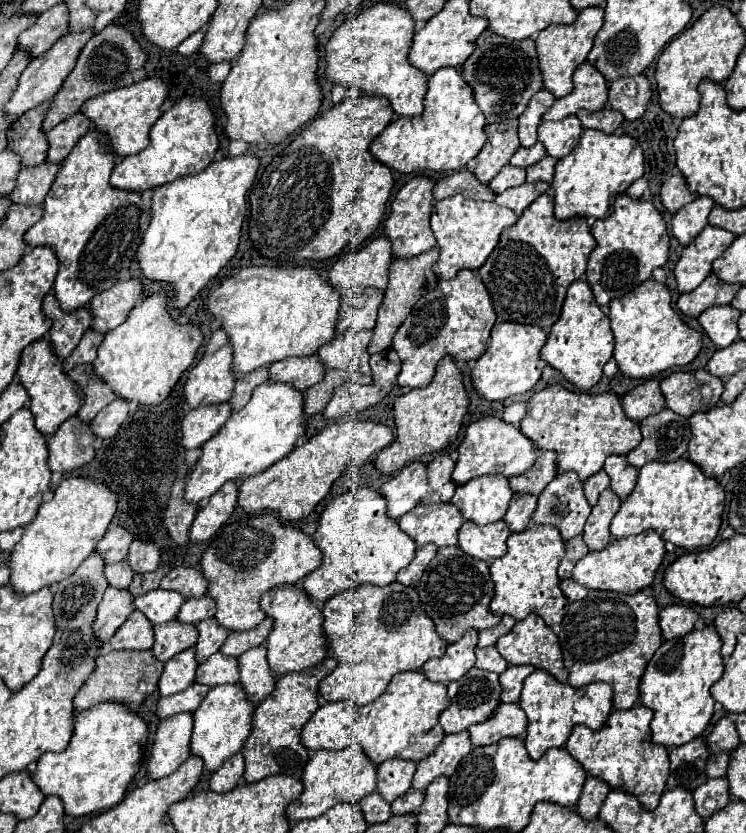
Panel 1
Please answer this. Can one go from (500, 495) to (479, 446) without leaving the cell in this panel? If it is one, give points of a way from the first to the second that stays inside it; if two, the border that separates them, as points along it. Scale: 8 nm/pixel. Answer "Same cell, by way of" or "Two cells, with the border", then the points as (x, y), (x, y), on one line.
Two cells, with the border (457, 487), (485, 475), (500, 475), (507, 479)

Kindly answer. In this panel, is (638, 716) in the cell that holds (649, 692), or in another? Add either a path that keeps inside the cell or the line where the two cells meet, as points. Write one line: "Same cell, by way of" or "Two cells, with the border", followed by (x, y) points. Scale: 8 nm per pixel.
Two cells, with the border (639, 703), (649, 708), (649, 711), (653, 713), (649, 725), (652, 742), (669, 749)

